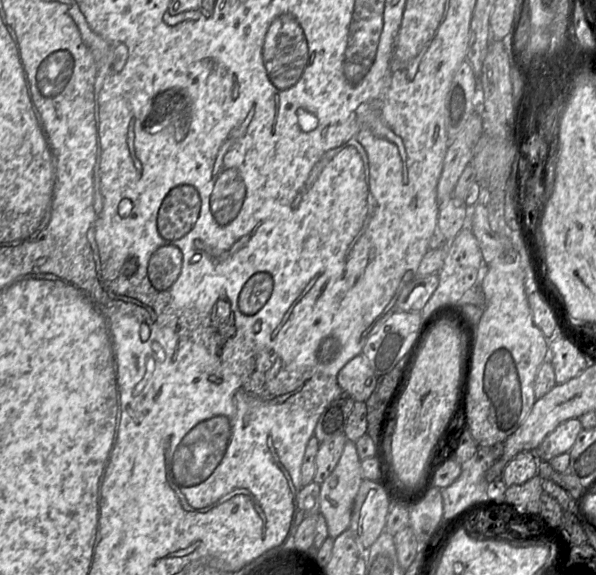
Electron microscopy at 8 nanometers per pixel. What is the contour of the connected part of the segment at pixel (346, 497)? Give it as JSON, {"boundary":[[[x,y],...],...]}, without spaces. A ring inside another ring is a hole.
{"boundary":[[[347,441],[336,467],[320,485],[319,513],[326,520],[328,536],[332,539],[349,529],[353,503],[363,480],[360,465],[355,443]]]}

